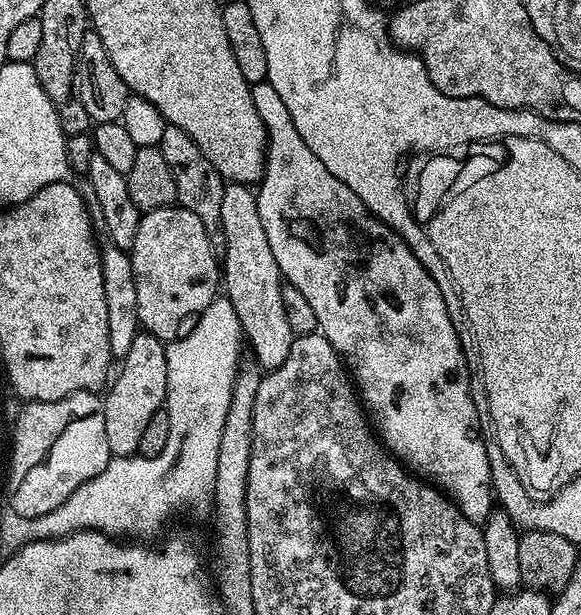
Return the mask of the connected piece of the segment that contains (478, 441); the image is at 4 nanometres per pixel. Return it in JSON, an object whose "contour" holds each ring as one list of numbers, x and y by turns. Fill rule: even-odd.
{"contour":[[265,80,262,82,257,82,252,85,251,95,253,96,253,104,257,104,257,116,261,116,261,120,265,124,265,132,267,133,267,159,265,160,265,172,263,173,263,178,257,184,257,193,255,199,257,200,257,212,261,212,261,224,265,228,265,237,269,240,269,248,273,248,273,260,277,260,277,268,280,274,283,275,283,281,286,285,297,288,301,292,302,296,305,296,306,303,313,308,313,313,316,316,316,324,318,326,318,333,325,335,329,340,329,344,333,344,333,348,339,353,340,358,343,359,350,377,353,379,354,385,357,387,357,393,361,399,361,405,379,439,384,446,387,447,388,451,394,457,398,458,408,470,414,472,418,477,426,480,430,485,438,488,442,493,446,494,448,498,451,499,451,503,459,509,461,513,464,514,470,522,476,524,482,524,486,522,487,517,491,515,493,509,493,491,491,489,491,469,489,468,489,452,485,452,485,440,481,436,481,424,477,420,477,408,475,407,477,398,476,395,471,395,471,374,473,378,473,366,467,363,467,358,469,358,468,351,463,349,461,340,457,336,457,328,455,327,456,319,451,318,451,310,447,307,447,302,443,299,443,294,445,294,444,287,440,286,439,283,433,280,433,276,429,276,429,272,425,272,425,268,421,264,421,260,417,260,417,256,413,256,413,252,405,244,405,240,396,234,390,226,386,226,379,218,375,218,371,215,365,208,365,204,357,196,357,192,353,192,353,188,349,188,345,184,341,184,341,180,337,180,337,176,333,176,329,172,329,168,325,168,325,164,321,164,321,160,317,160,317,156,313,156,313,151,310,150,309,144,305,144,305,140,301,140,301,132,297,132,297,127,293,124,293,116,289,116,289,108,285,108,285,104,281,101,281,96,277,96,277,91,274,90,273,84,269,84]]}

